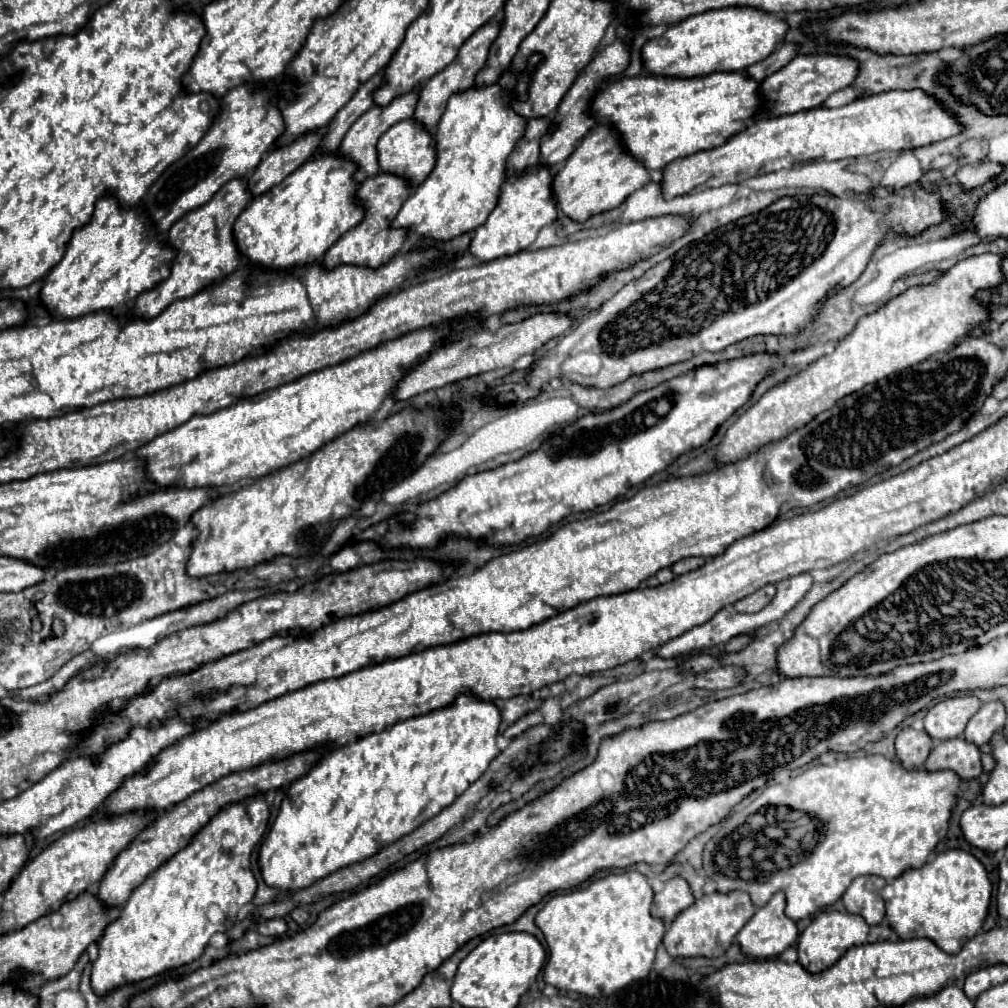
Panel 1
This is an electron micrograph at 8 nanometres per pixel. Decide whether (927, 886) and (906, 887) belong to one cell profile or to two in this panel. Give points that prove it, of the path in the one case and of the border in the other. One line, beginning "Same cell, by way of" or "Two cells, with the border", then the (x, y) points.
Same cell, by way of (917, 894)

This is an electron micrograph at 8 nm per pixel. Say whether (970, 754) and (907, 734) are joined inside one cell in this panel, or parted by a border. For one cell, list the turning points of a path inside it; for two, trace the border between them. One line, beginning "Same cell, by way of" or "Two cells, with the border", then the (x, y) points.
Two cells, with the border (923, 768), (924, 763), (926, 763), (926, 759), (928, 758), (928, 755), (930, 755), (930, 751), (932, 750), (933, 742)

